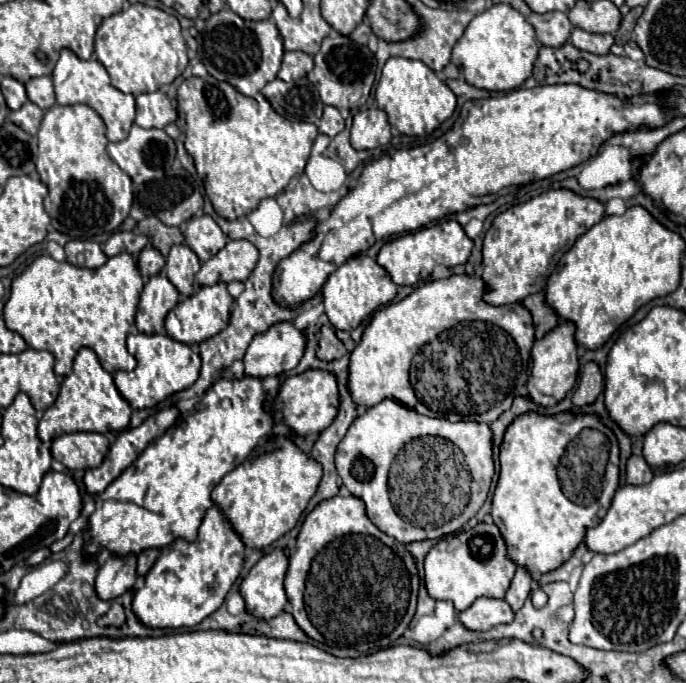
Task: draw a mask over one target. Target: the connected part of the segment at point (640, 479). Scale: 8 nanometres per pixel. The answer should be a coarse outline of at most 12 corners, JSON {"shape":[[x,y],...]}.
{"shape":[[644,457],[626,461],[626,483],[650,483],[654,473]]}

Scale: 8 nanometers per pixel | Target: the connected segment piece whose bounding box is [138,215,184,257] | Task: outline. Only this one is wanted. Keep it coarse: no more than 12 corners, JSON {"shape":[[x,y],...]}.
{"shape":[[154,215],[138,223],[138,231],[164,257],[184,241],[178,227],[164,225]]}

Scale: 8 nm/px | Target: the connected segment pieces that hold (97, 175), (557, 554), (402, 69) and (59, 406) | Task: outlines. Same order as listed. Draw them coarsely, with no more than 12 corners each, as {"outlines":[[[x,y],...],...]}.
{"outlines":[[[88,105],[44,113],[36,169],[52,227],[114,233],[132,179]],[[526,413],[500,445],[492,519],[532,573],[566,563],[618,489],[598,503],[564,497],[558,463],[594,415]],[[386,61],[376,103],[402,135],[430,135],[456,97],[424,63]],[[84,347],[38,423],[48,443],[122,431],[132,407]]]}

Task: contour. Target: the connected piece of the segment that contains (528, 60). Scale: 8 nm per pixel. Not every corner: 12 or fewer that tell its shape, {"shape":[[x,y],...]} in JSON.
{"shape":[[498,3],[452,49],[468,85],[512,91],[532,75],[538,41]]}

